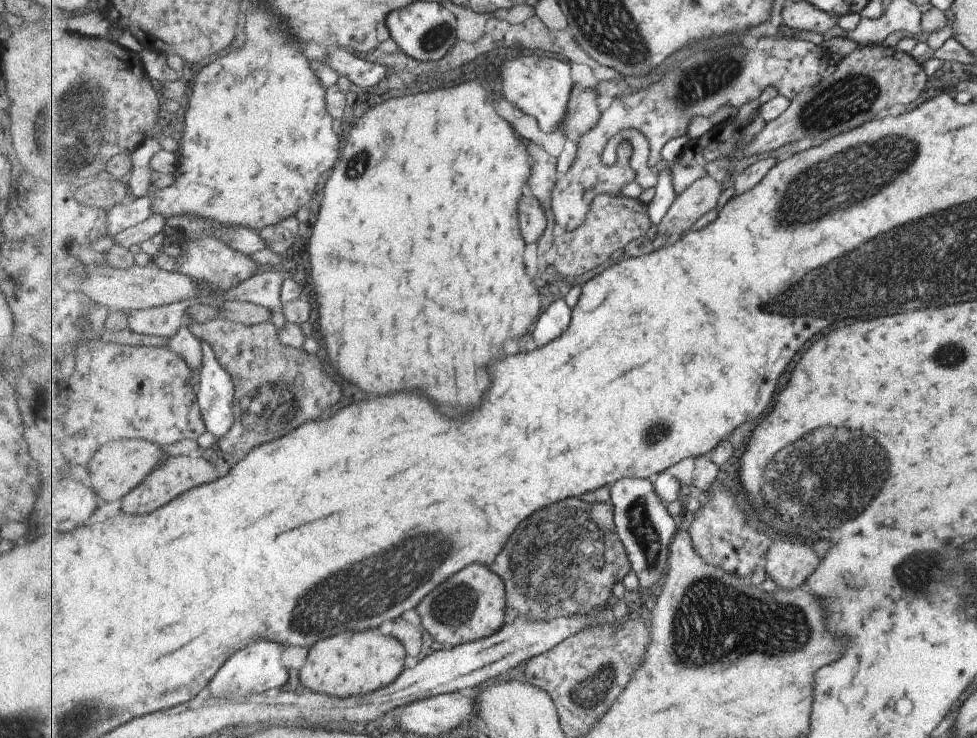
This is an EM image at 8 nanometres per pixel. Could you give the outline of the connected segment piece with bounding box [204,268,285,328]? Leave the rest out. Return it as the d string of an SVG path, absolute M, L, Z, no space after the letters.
M278 268L274 271L252 276L245 282L237 284L235 288L227 290L227 292L215 292L213 294L211 290L205 290L204 295L223 298L226 301L263 306L263 308L273 312L273 318L271 318L273 325L281 328L283 322L285 322L284 305L283 300L281 300L283 282L285 282L285 276L282 269Z

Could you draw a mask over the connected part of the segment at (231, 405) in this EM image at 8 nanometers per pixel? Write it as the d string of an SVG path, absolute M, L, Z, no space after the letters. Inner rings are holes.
M203 340L204 362L200 372L198 402L207 430L217 439L225 438L236 422L236 390L227 369L213 356L213 348Z

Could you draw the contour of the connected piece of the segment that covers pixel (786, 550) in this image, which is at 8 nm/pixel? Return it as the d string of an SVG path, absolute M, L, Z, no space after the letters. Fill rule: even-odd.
M787 538L772 541L770 546L765 556L765 572L783 590L797 590L817 566L813 550L803 542L793 542Z

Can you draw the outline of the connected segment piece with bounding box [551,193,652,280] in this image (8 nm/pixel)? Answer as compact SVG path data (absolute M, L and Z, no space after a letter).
M601 194L593 200L585 222L579 228L566 231L553 239L556 255L551 263L560 278L575 277L580 280L600 271L611 258L621 256L625 246L649 232L649 205L636 198Z

